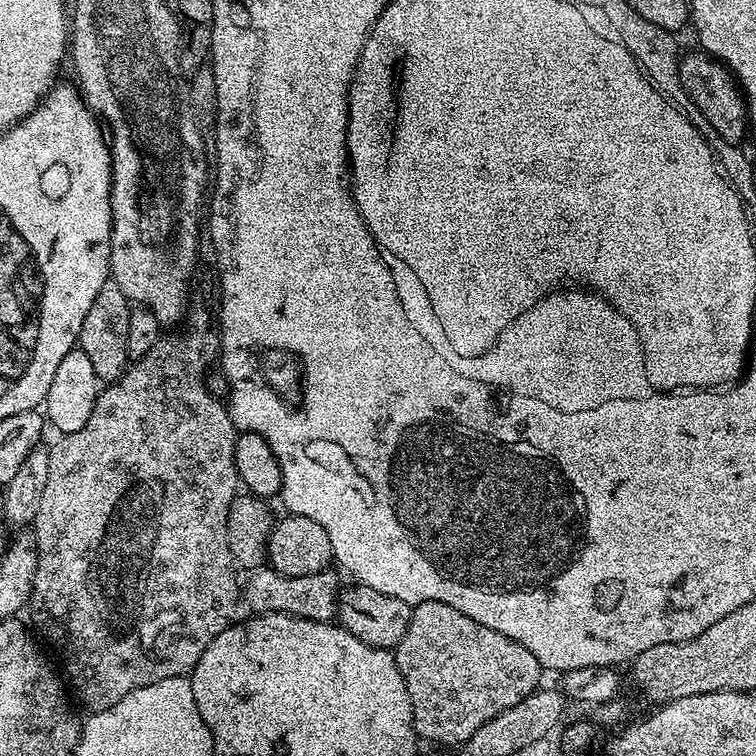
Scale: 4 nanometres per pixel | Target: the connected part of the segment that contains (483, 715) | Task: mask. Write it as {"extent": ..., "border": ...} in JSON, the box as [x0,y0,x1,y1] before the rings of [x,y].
{"extent":[394,600,542,744],"border":[[[427,600],[412,608],[406,634],[396,643],[394,655],[406,682],[406,694],[410,694],[412,726],[421,741],[429,740],[432,744],[465,744],[474,730],[486,726],[490,718],[498,718],[502,710],[518,706],[522,698],[542,684],[538,658],[534,658],[526,646],[514,642],[514,638],[506,638],[506,634],[498,634],[498,630],[490,630],[490,626],[482,626],[482,622],[474,622],[474,618],[466,618],[462,610],[446,606],[446,602]]]}

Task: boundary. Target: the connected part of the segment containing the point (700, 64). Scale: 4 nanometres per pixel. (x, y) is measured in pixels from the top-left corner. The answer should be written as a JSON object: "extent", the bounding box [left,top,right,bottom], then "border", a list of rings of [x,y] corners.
{"extent":[680,54,750,145],"border":[[[707,54],[700,56],[685,55],[680,61],[680,81],[684,95],[700,111],[699,119],[714,126],[714,131],[726,142],[743,145],[750,136],[748,130],[748,105],[736,77],[728,71],[723,62]]]}

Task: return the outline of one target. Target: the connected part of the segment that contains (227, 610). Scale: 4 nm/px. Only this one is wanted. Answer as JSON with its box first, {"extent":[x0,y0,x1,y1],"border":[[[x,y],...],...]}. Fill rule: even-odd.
{"extent":[27,291,242,713],"border":[[[193,291],[190,296],[190,311],[183,325],[184,332],[170,337],[169,340],[161,339],[154,346],[150,346],[150,350],[146,350],[142,358],[132,360],[119,380],[113,380],[99,389],[94,410],[90,410],[90,418],[86,421],[86,426],[82,426],[82,430],[57,435],[55,437],[57,440],[48,448],[50,468],[46,473],[46,486],[42,490],[42,502],[38,502],[36,519],[30,525],[30,531],[36,535],[36,540],[34,539],[36,569],[32,574],[32,593],[28,596],[27,607],[32,608],[32,616],[36,619],[41,634],[44,635],[43,643],[47,645],[50,652],[52,647],[51,655],[54,660],[56,655],[55,663],[67,687],[71,689],[74,696],[76,691],[77,698],[88,707],[89,713],[101,712],[114,706],[114,702],[126,698],[126,694],[142,686],[162,682],[166,678],[188,676],[196,669],[195,660],[202,658],[206,646],[210,646],[210,642],[214,642],[214,638],[218,638],[218,634],[222,634],[222,630],[226,630],[229,624],[237,619],[237,569],[234,567],[232,551],[228,545],[226,518],[230,514],[230,502],[234,502],[242,484],[235,466],[235,444],[238,433],[228,417],[227,407],[221,401],[219,404],[204,385],[204,375],[207,374],[208,367],[211,364],[213,367],[220,355],[220,329],[217,316],[217,293]],[[188,648],[192,648],[189,660]]]}

